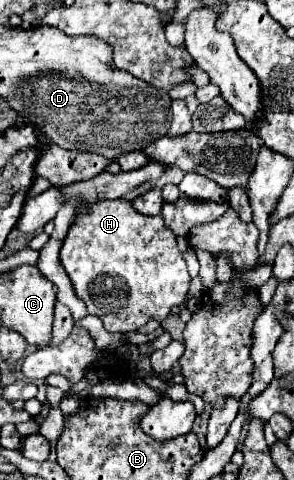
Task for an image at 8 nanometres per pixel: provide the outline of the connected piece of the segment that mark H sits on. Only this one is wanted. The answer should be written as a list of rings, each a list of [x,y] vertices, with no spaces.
[[[122,198],[100,200],[90,208],[82,208],[62,244],[60,262],[74,286],[76,296],[86,304],[88,314],[98,316],[108,332],[136,332],[148,320],[162,322],[174,306],[186,302],[190,276],[182,252],[176,246],[176,236],[164,226],[160,216],[144,218]]]

